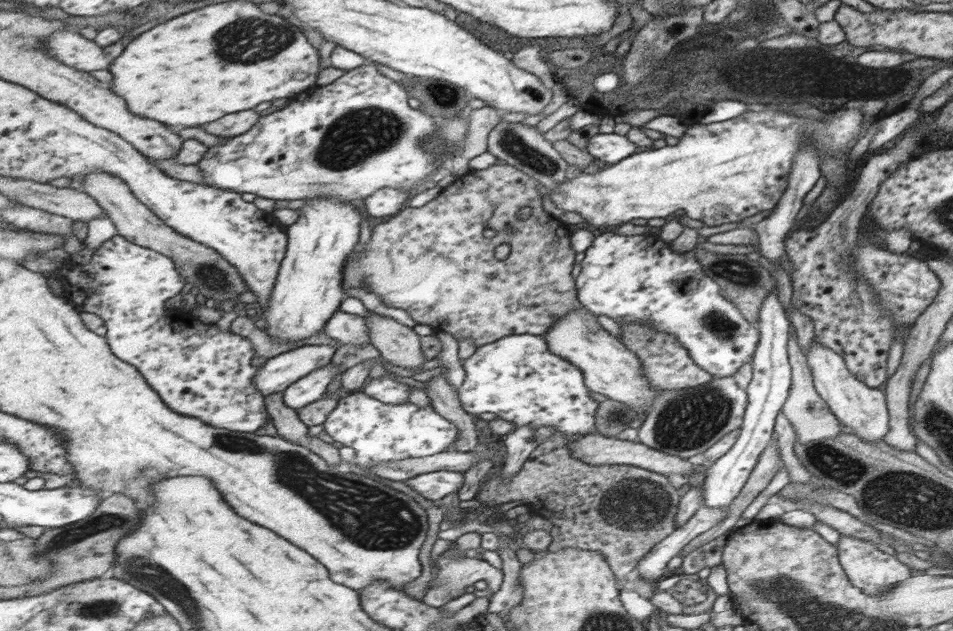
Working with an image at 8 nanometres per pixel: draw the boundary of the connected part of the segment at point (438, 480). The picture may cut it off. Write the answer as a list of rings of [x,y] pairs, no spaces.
[[[439,471],[419,474],[405,483],[428,500],[440,500],[452,492],[458,492],[464,482],[464,473]]]

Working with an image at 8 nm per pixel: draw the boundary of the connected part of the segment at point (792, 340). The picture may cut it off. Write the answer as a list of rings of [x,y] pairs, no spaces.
[[[792,332],[787,342],[789,363],[791,366],[791,386],[788,399],[780,411],[784,414],[790,426],[794,428],[797,441],[802,444],[825,444],[832,439],[839,439],[842,432],[841,423],[832,414],[828,404],[822,400],[813,383],[812,371],[810,370],[806,354],[802,352],[797,339],[797,333]]]

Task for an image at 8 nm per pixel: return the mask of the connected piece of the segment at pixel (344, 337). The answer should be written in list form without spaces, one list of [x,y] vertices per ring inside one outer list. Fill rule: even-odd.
[[[341,308],[327,324],[326,332],[330,337],[340,341],[343,346],[346,344],[366,346],[371,343],[365,318],[344,312]]]

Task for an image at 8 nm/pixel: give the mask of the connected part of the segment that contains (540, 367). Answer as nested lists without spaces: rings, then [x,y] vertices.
[[[515,332],[512,336],[479,346],[466,359],[463,367],[466,378],[460,385],[458,395],[462,409],[473,417],[482,412],[492,412],[497,418],[514,423],[514,429],[528,427],[538,430],[549,426],[555,428],[555,433],[566,438],[588,436],[596,432],[598,402],[590,397],[591,390],[586,384],[582,369],[552,353],[542,335]]]

